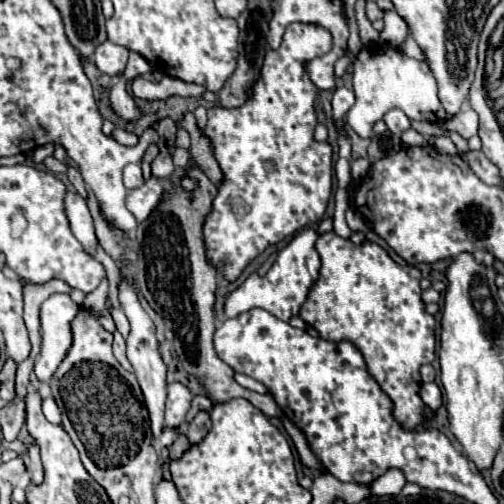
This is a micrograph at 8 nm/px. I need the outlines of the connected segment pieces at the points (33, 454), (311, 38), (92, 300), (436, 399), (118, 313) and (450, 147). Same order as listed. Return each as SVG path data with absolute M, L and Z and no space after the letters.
M37 443L29 445L29 459L27 459L27 465L29 465L29 471L31 471L31 481L35 485L39 485L43 481L43 465L41 465L41 459L39 459L39 447Z
M291 23L285 31L281 49L267 49L261 79L251 89L251 99L239 109L209 109L205 135L215 147L215 159L219 161L225 177L219 183L219 195L215 197L213 211L205 219L203 235L209 261L215 263L229 281L235 281L247 263L267 247L283 241L287 235L303 227L317 225L327 209L333 187L333 151L329 143L317 143L313 139L317 125L317 117L313 113L317 87L311 83L311 79L307 79L303 63L307 59L325 55L329 49L331 35L323 27Z
M103 279L101 285L85 297L83 307L87 307L87 309L97 309L97 311L99 311L101 305L105 305L105 301L107 301L107 289L109 289L109 283L107 283L107 279Z
M435 382L422 383L420 397L431 409L439 409L443 405L441 389Z
M109 307L109 311L111 311L111 315L113 315L113 321L115 321L119 333L121 333L123 337L127 337L127 335L129 335L129 321L127 321L125 313L123 313L121 309L113 309L113 307Z
M441 135L441 137L431 137L431 139L429 139L429 145L433 145L433 147L435 147L437 151L441 151L441 153L449 153L449 155L455 155L455 153L457 153L455 145L453 145L451 139L445 137L445 135Z

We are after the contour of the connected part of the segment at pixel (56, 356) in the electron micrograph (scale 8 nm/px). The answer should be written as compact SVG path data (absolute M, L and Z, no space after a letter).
M53 293L45 303L41 305L41 331L43 331L43 345L41 355L35 361L35 377L41 383L47 383L59 363L63 361L63 355L67 353L67 347L71 345L71 319L77 315L79 305L71 301L69 295Z

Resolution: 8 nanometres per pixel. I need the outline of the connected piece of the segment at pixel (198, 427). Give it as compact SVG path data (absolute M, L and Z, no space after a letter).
M201 411L191 423L189 423L189 431L187 431L187 439L191 443L199 443L205 435L207 435L207 429L211 427L209 423L209 413L207 411Z

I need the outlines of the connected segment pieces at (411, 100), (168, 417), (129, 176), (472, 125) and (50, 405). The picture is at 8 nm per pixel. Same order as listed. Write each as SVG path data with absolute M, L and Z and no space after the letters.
M375 43L363 47L353 63L353 89L355 105L347 111L347 125L363 139L371 139L375 121L383 119L389 109L403 109L411 121L431 121L441 123L447 113L437 97L437 81L427 63L407 57L397 47L387 47L387 43Z
M175 381L167 385L167 409L165 409L165 425L177 429L185 421L185 413L189 409L193 395L187 385Z
M127 165L123 169L123 183L127 189L135 189L143 185L143 175L141 175L141 167L139 165Z
M463 109L459 111L451 121L449 121L449 129L457 131L463 139L471 139L473 135L477 135L477 127L479 127L479 117L475 115L475 111Z
M49 397L49 399L43 401L43 413L45 413L45 417L47 417L51 423L61 425L61 413L59 413L59 407L57 407L57 403L53 401L53 397Z

